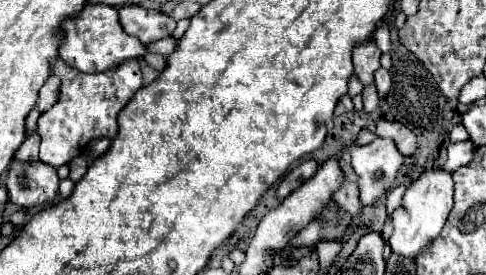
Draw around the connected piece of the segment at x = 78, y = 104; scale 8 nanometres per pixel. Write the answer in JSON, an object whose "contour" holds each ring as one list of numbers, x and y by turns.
{"contour":[[58,58,52,66,52,74,56,74,62,82,60,96,58,102,38,118,38,136,42,138,40,160,58,168,68,164,74,156,80,156,92,140,116,138,116,114,128,104,134,92,142,88,142,70,138,60,128,60,104,74,84,74]]}

